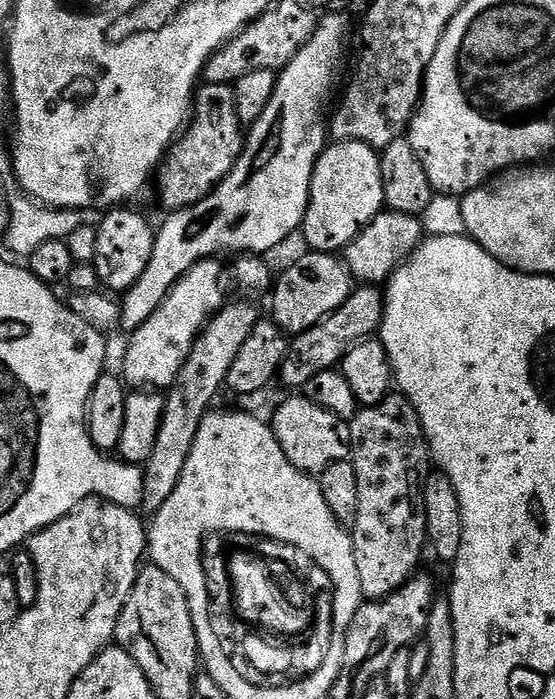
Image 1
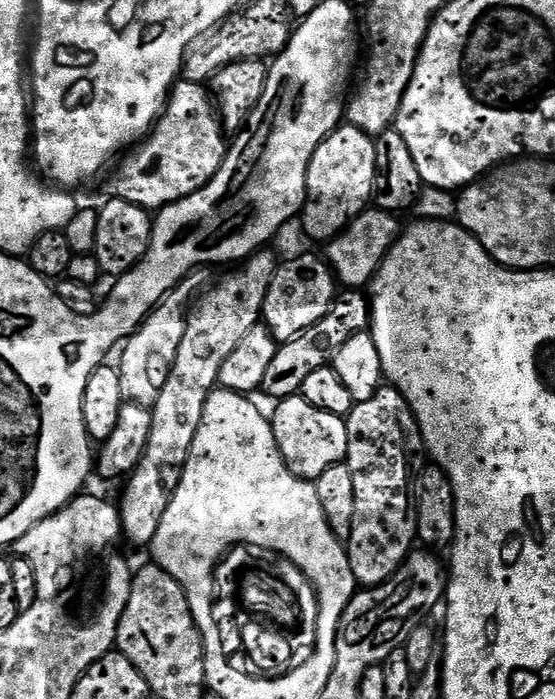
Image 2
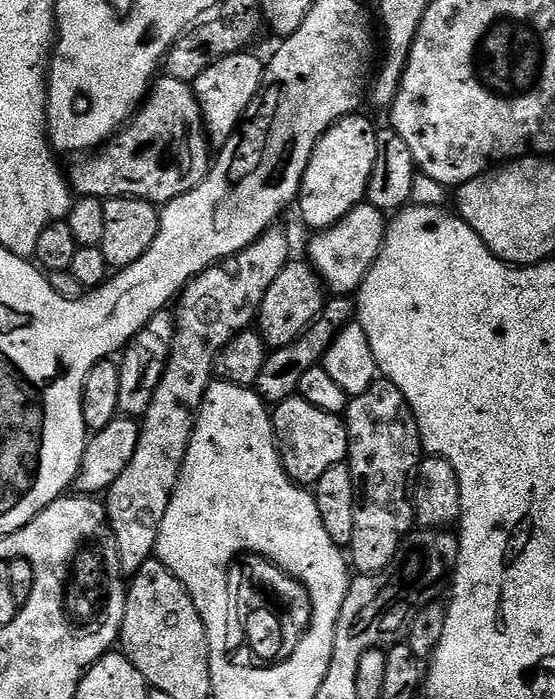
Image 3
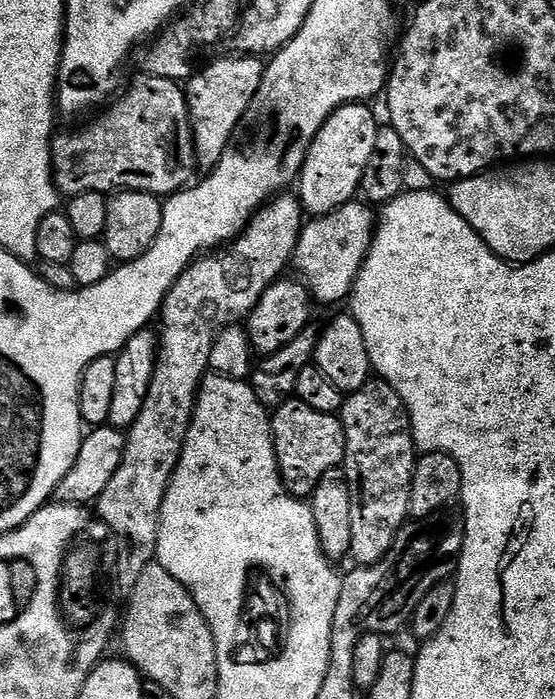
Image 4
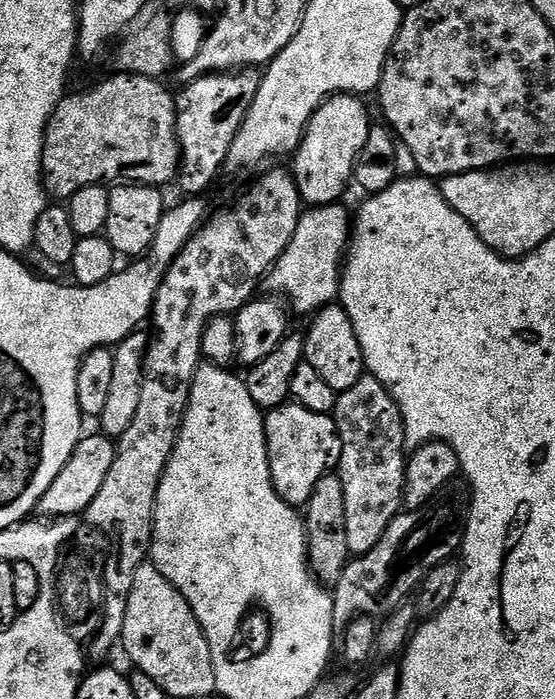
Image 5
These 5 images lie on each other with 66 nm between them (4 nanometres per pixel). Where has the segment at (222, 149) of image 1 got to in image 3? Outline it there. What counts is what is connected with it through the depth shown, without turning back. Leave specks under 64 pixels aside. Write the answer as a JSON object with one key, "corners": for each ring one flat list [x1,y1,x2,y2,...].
{"corners":[[164,74,153,83,132,119,99,150,77,159,80,161,72,169,67,169,66,179,77,197,96,196,106,201,119,196,133,196,163,206,194,190,203,182,210,167,208,151,210,145,208,134,204,130,204,115,200,113,200,104,196,101,193,85,187,80]]}

